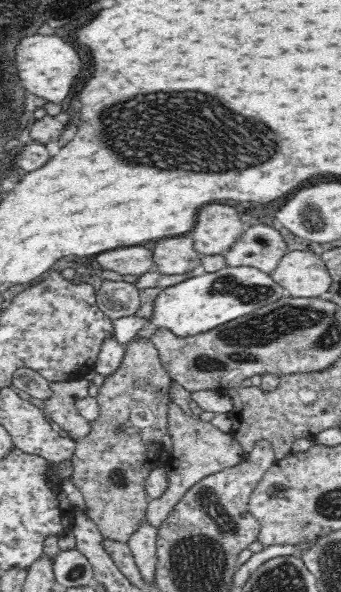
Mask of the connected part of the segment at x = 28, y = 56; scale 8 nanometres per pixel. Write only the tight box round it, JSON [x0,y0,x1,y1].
[16,35,84,103]

